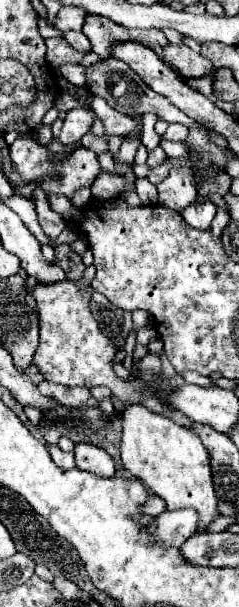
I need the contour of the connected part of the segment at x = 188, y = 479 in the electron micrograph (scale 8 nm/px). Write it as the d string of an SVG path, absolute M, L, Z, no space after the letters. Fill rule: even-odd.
M142 404L128 406L122 424L124 424L124 436L120 452L124 468L132 476L142 480L142 484L148 490L158 494L166 502L166 510L194 508L200 514L196 532L208 532L208 526L220 516L220 512L218 512L218 498L212 488L208 452L200 442L200 438L192 430L168 420L166 416L154 414Z

